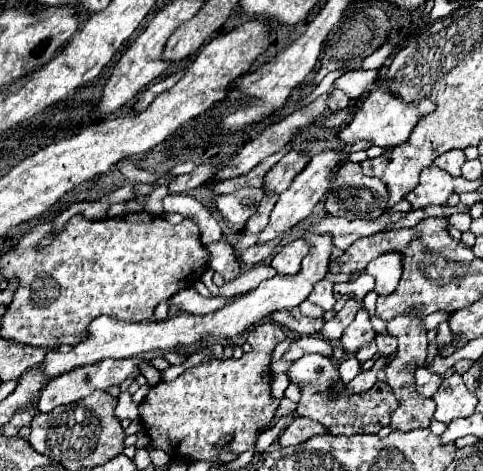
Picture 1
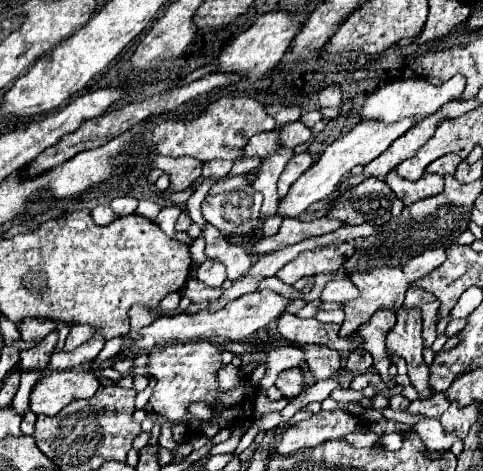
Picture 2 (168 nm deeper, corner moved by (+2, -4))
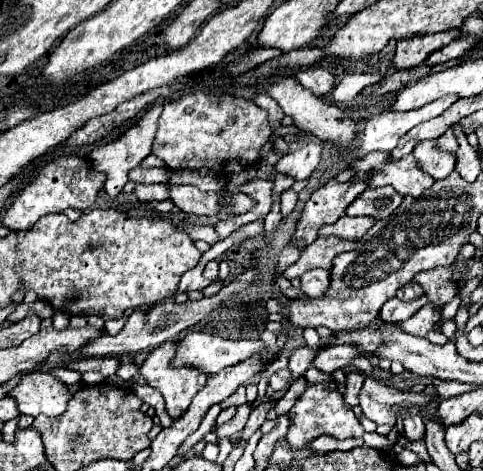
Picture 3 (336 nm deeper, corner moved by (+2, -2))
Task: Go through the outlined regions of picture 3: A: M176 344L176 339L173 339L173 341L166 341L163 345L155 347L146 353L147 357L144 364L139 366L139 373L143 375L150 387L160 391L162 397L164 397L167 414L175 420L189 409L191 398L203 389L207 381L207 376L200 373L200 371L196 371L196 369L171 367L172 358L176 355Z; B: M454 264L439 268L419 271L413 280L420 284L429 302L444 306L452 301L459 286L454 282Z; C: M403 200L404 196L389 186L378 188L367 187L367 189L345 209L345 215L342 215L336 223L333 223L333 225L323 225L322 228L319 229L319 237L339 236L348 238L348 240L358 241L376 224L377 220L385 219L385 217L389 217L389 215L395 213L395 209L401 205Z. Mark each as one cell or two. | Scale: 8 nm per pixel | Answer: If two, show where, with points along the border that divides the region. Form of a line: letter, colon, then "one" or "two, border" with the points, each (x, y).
A: one
B: one
C: two, border (345, 214), (350, 216), (372, 216), (376, 220)

